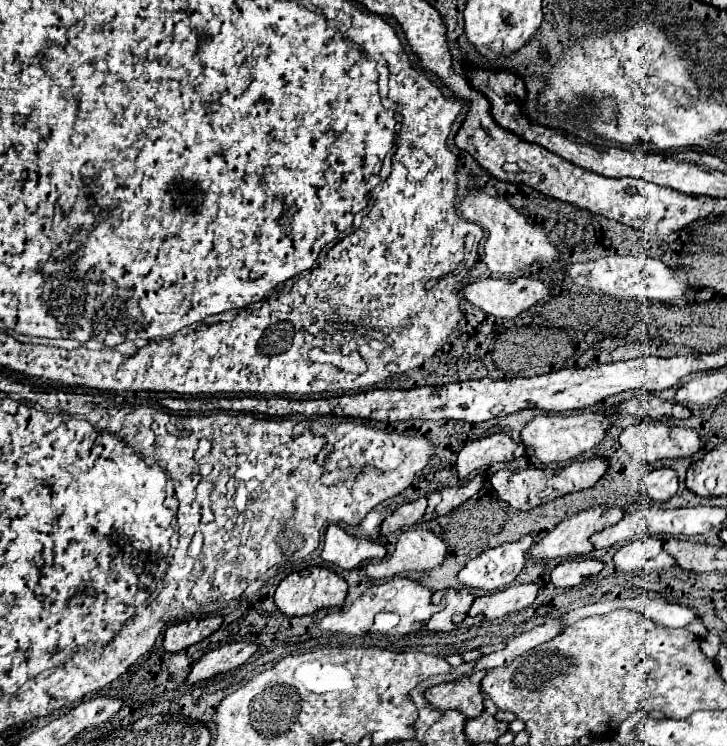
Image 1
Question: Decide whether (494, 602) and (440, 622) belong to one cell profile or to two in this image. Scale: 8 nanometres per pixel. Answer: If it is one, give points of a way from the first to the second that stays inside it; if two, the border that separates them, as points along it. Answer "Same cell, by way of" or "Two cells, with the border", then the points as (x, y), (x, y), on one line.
Two cells, with the border (477, 598), (474, 600), (474, 603), (470, 608), (469, 615), (472, 615), (473, 617), (477, 615), (483, 615), (484, 618)

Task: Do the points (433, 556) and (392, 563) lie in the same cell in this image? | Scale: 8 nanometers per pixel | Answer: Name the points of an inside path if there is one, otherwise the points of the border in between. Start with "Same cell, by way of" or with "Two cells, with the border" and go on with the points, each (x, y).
Same cell, by way of (413, 558)

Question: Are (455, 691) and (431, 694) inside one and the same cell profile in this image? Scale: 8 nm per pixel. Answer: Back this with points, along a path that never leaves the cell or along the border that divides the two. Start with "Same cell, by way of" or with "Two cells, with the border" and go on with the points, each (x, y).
Same cell, by way of (443, 702)

